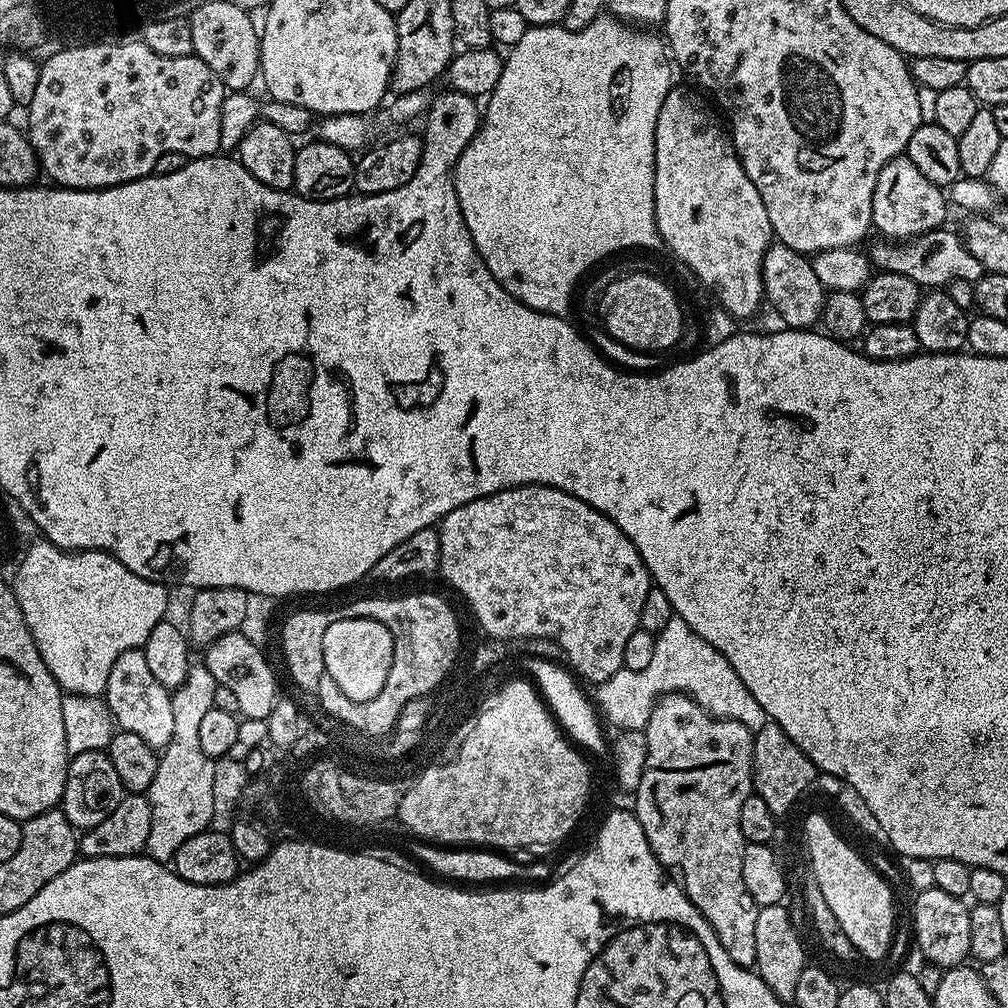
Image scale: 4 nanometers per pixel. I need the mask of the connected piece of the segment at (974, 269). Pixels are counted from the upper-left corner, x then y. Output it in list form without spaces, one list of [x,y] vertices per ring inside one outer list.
[[[941,226],[903,242],[880,242],[884,244],[876,244],[870,251],[871,263],[881,272],[906,274],[906,278],[914,278],[914,282],[918,282],[924,290],[943,289],[954,278],[962,278],[975,285],[985,275],[982,262],[970,254],[959,235],[956,237],[946,229],[947,227]]]

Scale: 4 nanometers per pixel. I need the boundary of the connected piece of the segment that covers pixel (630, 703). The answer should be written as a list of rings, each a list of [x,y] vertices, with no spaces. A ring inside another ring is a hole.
[[[673,615],[666,623],[666,628],[655,635],[654,655],[646,670],[626,670],[620,668],[606,682],[595,685],[594,703],[609,729],[620,732],[643,733],[648,725],[652,707],[657,700],[670,692],[683,692],[697,704],[703,712],[709,712],[717,720],[733,720],[746,726],[752,733],[762,730],[769,718],[758,706],[754,694],[746,690],[746,682],[738,678],[734,666],[706,638],[694,634],[682,618]],[[596,692],[596,696],[595,696]]]

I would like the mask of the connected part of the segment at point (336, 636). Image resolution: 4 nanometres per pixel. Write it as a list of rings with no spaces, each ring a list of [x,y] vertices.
[[[346,618],[326,626],[322,634],[322,658],[324,669],[346,698],[368,702],[386,686],[386,674],[390,674],[390,662],[394,658],[394,642],[390,630],[382,622],[371,618]]]

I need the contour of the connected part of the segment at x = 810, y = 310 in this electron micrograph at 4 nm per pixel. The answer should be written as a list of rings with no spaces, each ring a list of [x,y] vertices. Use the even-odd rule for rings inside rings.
[[[779,242],[768,245],[762,262],[762,282],[764,300],[772,303],[772,308],[785,320],[792,330],[808,330],[819,321],[824,308],[826,289],[814,274],[811,259],[805,253],[790,250],[790,246]]]

